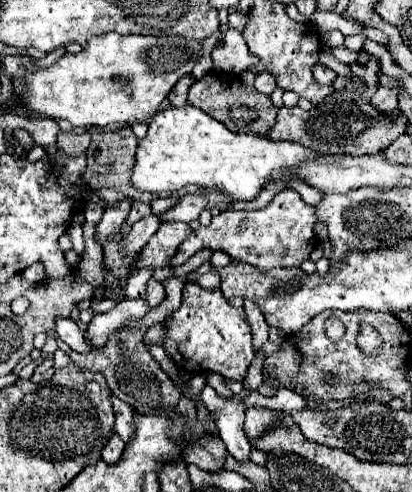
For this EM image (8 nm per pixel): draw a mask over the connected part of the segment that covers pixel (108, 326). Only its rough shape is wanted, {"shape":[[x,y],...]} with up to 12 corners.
{"shape":[[121,300],[87,326],[93,346],[123,328],[137,328],[151,310],[147,300]]}

